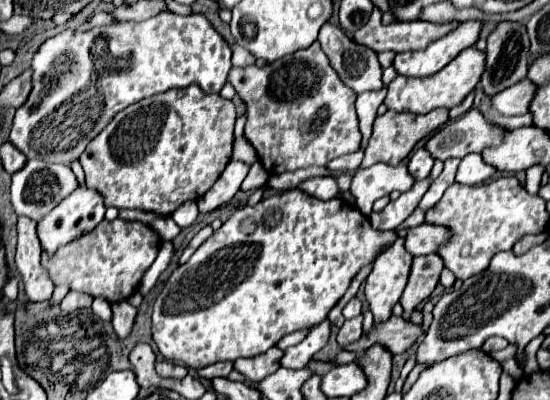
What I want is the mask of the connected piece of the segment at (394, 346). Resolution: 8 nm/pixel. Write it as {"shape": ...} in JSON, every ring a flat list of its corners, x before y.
{"shape":[[424,313,423,326,417,326,413,322,401,320,401,316,392,315,391,318,387,318,387,322,373,324,373,328,367,334,363,334,361,340,357,340,355,344,345,346,343,350,361,354,361,352,369,350,371,346,381,344,391,354,401,354,401,352,405,352,417,340,417,336,421,336,421,334,427,332,427,328,429,328,432,320,433,316,431,313]]}

